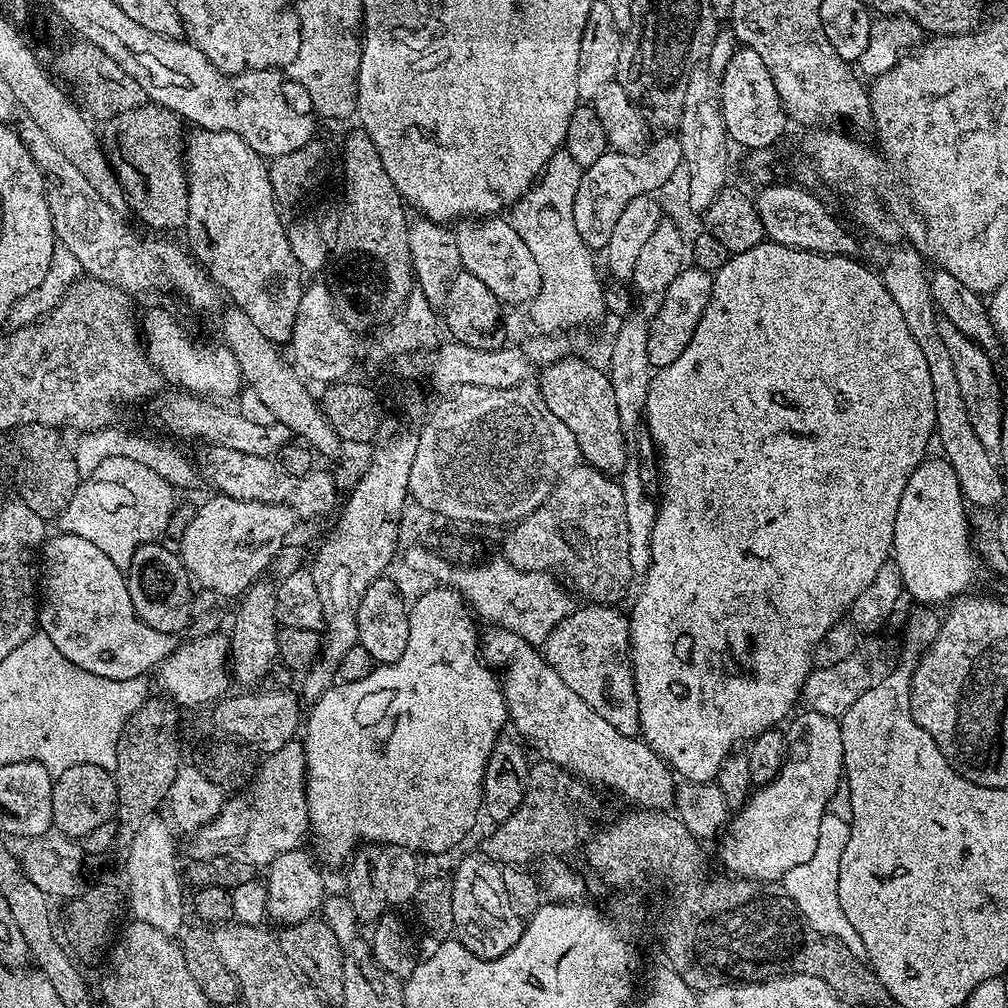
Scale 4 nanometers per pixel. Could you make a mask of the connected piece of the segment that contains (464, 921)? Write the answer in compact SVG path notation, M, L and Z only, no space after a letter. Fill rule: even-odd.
M487 855L468 856L456 868L456 876L451 877L452 882L452 913L454 914L454 936L460 941L470 954L474 954L483 960L493 960L506 950L510 950L518 942L522 934L524 924L514 909L510 907L510 901L506 899L506 886L502 883L502 868L497 861Z

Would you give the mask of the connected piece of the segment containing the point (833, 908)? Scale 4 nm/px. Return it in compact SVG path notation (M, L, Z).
M825 815L824 826L820 834L818 846L814 849L814 858L810 862L802 862L802 866L794 866L784 875L782 892L793 900L801 919L815 933L830 936L842 942L847 950L855 956L864 956L862 938L858 938L858 930L846 922L840 912L840 903L836 900L838 894L838 866L842 862L842 850L848 841L849 825L840 816Z

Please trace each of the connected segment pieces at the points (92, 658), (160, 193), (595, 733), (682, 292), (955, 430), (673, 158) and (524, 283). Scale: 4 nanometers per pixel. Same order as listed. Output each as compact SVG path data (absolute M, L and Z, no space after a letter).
M57 531L55 535L49 535L42 548L42 556L44 552L44 584L42 580L42 599L38 604L39 631L45 632L50 638L50 642L54 642L54 646L58 646L61 654L70 662L74 662L74 666L78 666L90 674L98 674L102 678L110 678L111 680L140 678L145 677L151 668L152 671L159 669L160 663L166 658L170 658L170 654L174 654L176 649L180 647L181 637L174 632L154 630L154 626L146 626L146 622L142 622L142 618L138 618L134 604L130 602L125 573L118 566L114 566L114 562L110 562L110 558L106 558L106 554L102 554L102 550L98 550L98 546L94 546L94 542L86 542L86 538L78 538L78 534L70 534L69 532Z
M142 102L134 110L121 112L102 128L102 147L109 158L116 156L114 168L121 181L126 184L127 207L136 211L136 216L152 228L180 228L188 222L188 173L184 167L184 149L186 147L185 125L176 113L161 104Z
M495 626L485 628L478 640L478 651L483 656L484 663L498 673L498 683L504 695L504 705L508 708L508 718L511 727L516 727L515 735L533 753L536 751L537 757L557 764L559 768L564 768L586 784L601 784L602 787L617 792L622 799L636 804L632 806L637 809L668 810L673 807L677 777L653 748L644 743L643 739L614 730L610 722L606 722L599 714L594 714L594 710L590 710L590 706L586 706L586 702L582 702L582 698L578 698L578 694L574 694L574 690L570 690L570 686L562 682L562 678L558 678L558 670L549 666L536 646L528 644L508 629Z
M695 266L680 268L678 278L670 282L670 286L659 297L660 305L647 321L649 337L647 339L647 357L652 370L659 370L675 362L678 354L686 350L690 338L694 338L694 330L698 330L698 322L702 322L702 314L706 314L706 302L710 302L713 273Z
M876 243L880 244L869 246L869 258L867 257L867 259L878 269L880 280L886 286L890 298L894 298L898 310L902 310L902 319L906 321L906 330L910 330L910 338L914 338L914 342L918 342L922 355L926 358L926 366L930 370L930 383L934 385L935 435L942 438L944 459L950 462L950 466L954 466L965 501L973 509L975 509L974 507L992 508L1004 496L1004 480L1000 477L999 470L1001 471L1001 469L998 467L997 461L978 442L978 438L970 426L968 411L962 402L962 390L959 389L958 377L954 374L954 362L950 359L950 350L946 350L946 342L942 342L942 338L938 334L936 303L932 301L928 285L930 276L927 271L924 273L926 261L915 248L907 243Z
M664 132L657 139L655 137L652 147L639 156L609 150L594 165L583 169L574 198L574 226L588 248L594 252L603 251L609 243L619 215L626 206L636 197L654 194L683 161L679 135Z
M464 218L455 225L456 245L460 255L460 263L463 271L474 274L488 289L505 305L524 304L527 305L540 292L540 271L538 262L534 262L534 254L526 247L526 242L518 238L518 230L504 218Z

